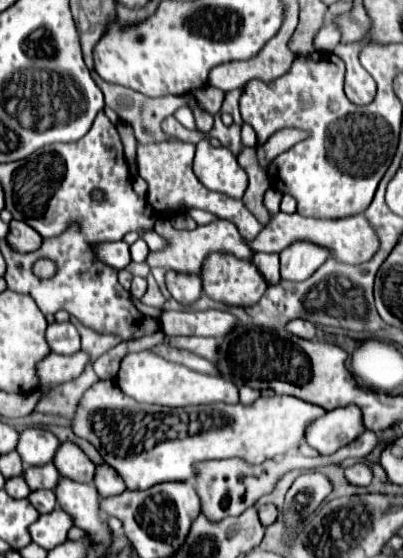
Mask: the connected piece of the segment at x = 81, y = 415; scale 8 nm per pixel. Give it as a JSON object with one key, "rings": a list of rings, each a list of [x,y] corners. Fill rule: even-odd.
{"rings":[[[97,381],[83,393],[71,427],[77,437],[87,439],[91,445],[95,445],[101,457],[123,477],[127,489],[147,489],[155,483],[191,481],[195,479],[195,465],[209,459],[239,457],[251,465],[259,465],[267,459],[279,459],[285,453],[299,447],[305,433],[305,425],[321,415],[325,415],[325,409],[289,395],[275,395],[267,399],[259,397],[253,405],[219,403],[219,409],[215,405],[189,405],[169,409],[133,401],[131,397],[119,391],[115,381]]]}

